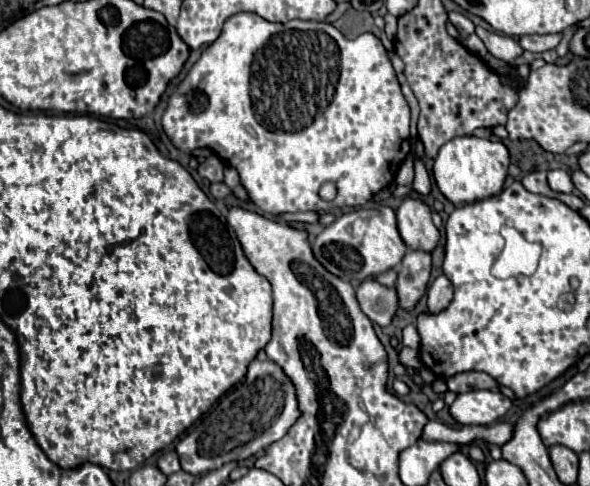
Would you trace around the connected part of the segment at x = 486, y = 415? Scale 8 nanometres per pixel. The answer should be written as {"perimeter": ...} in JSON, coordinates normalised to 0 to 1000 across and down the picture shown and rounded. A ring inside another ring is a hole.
{"perimeter":[[[797,802],[790,811],[776,811],[769,831],[763,835],[763,852],[780,872],[837,872],[851,860],[868,835],[868,823],[847,807],[834,802]]]}

